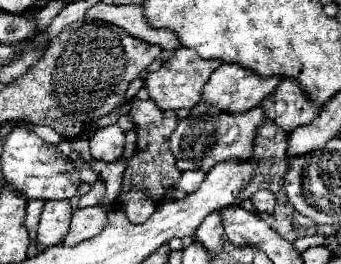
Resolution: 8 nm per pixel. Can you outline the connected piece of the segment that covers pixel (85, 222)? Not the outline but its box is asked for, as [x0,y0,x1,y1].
[62,205,106,247]

